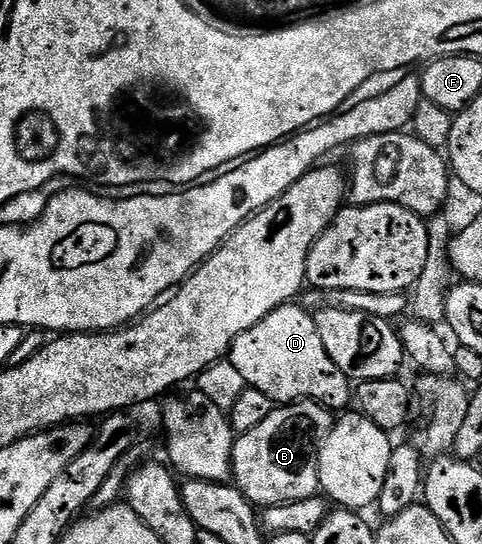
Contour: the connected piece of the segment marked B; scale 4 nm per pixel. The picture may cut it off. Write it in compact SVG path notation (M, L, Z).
M313 400L276 406L252 430L241 433L234 441L232 483L251 504L259 509L300 502L319 495L318 455L326 435L334 429L331 409Z

